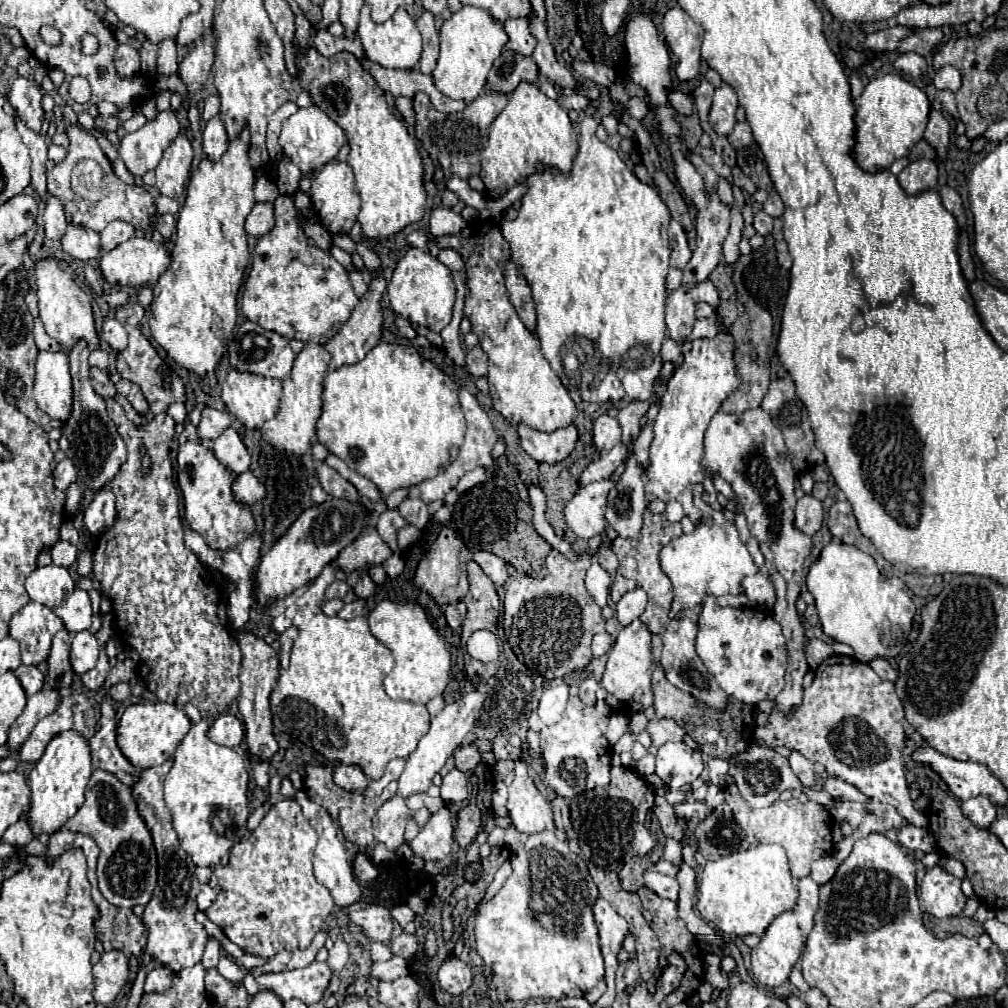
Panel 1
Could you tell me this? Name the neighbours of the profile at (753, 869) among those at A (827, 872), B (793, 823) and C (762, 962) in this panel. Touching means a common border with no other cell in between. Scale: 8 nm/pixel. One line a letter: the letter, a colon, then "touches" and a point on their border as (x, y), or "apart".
A: apart
B: touches (785, 852)
C: touches (785, 911)

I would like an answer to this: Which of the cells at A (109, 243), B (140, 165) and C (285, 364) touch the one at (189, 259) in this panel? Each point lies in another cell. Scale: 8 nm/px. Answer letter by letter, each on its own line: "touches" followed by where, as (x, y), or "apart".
A: apart
B: apart
C: touches (228, 340)

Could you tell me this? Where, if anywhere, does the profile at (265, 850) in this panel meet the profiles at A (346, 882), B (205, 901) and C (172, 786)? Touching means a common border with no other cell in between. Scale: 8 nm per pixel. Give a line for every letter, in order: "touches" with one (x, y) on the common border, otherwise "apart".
A: touches (314, 850)
B: touches (216, 895)
C: touches (231, 848)

